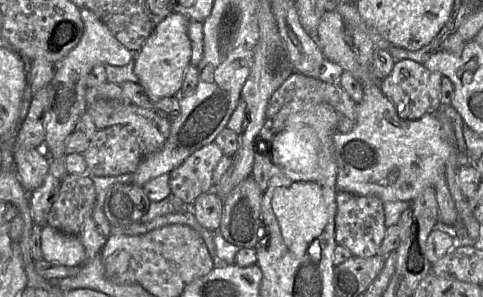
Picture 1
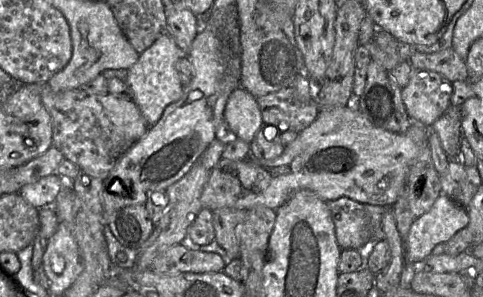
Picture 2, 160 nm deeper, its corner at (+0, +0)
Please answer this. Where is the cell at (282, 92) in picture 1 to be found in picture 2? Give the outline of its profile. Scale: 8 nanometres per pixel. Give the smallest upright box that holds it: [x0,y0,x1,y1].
[256,86,320,132]

